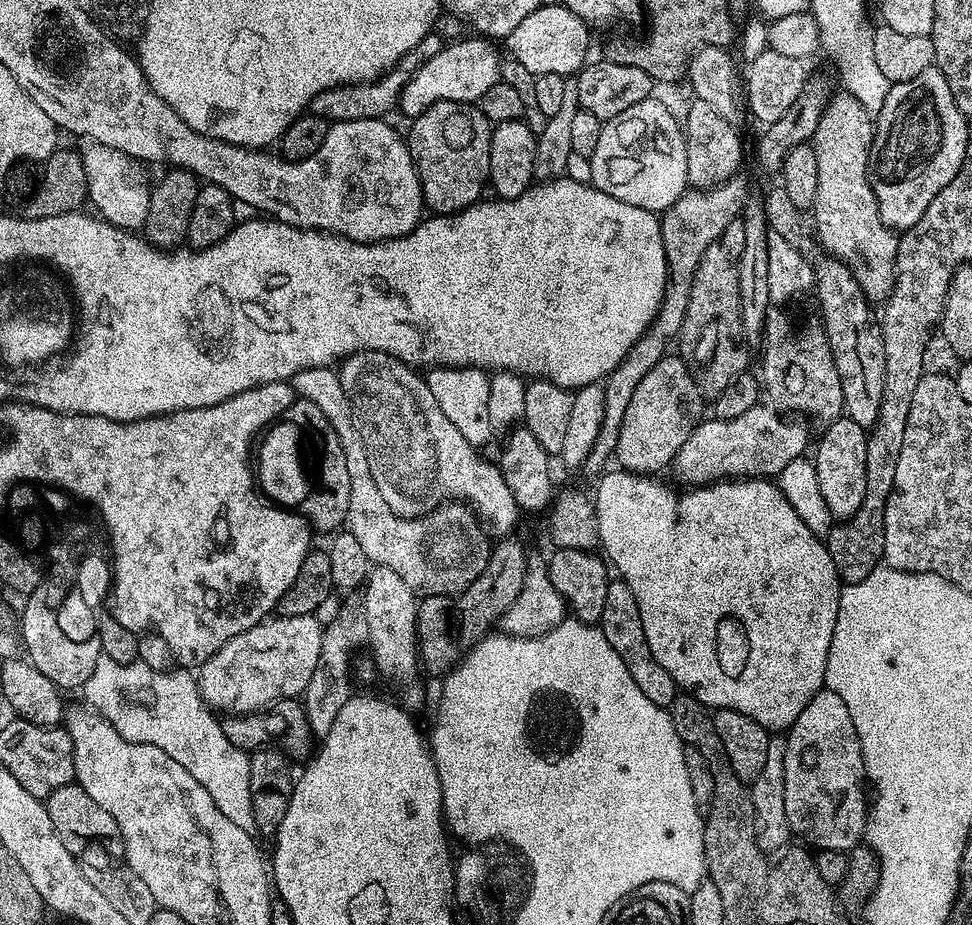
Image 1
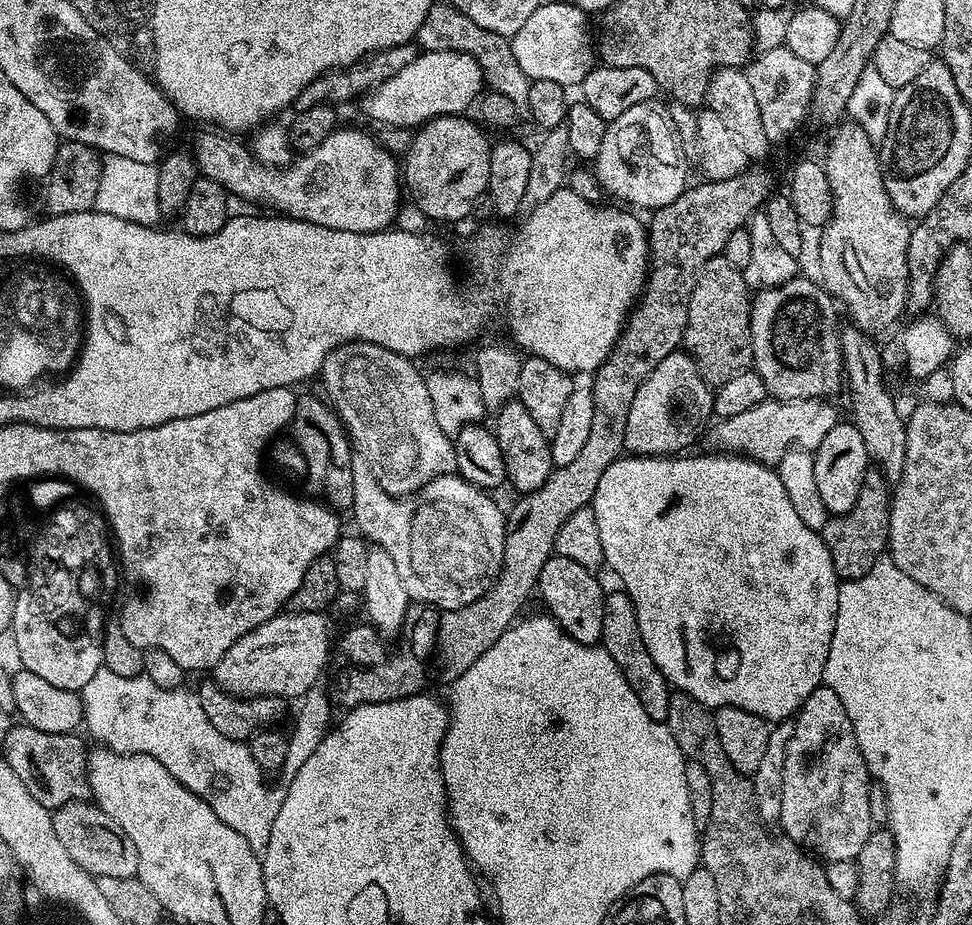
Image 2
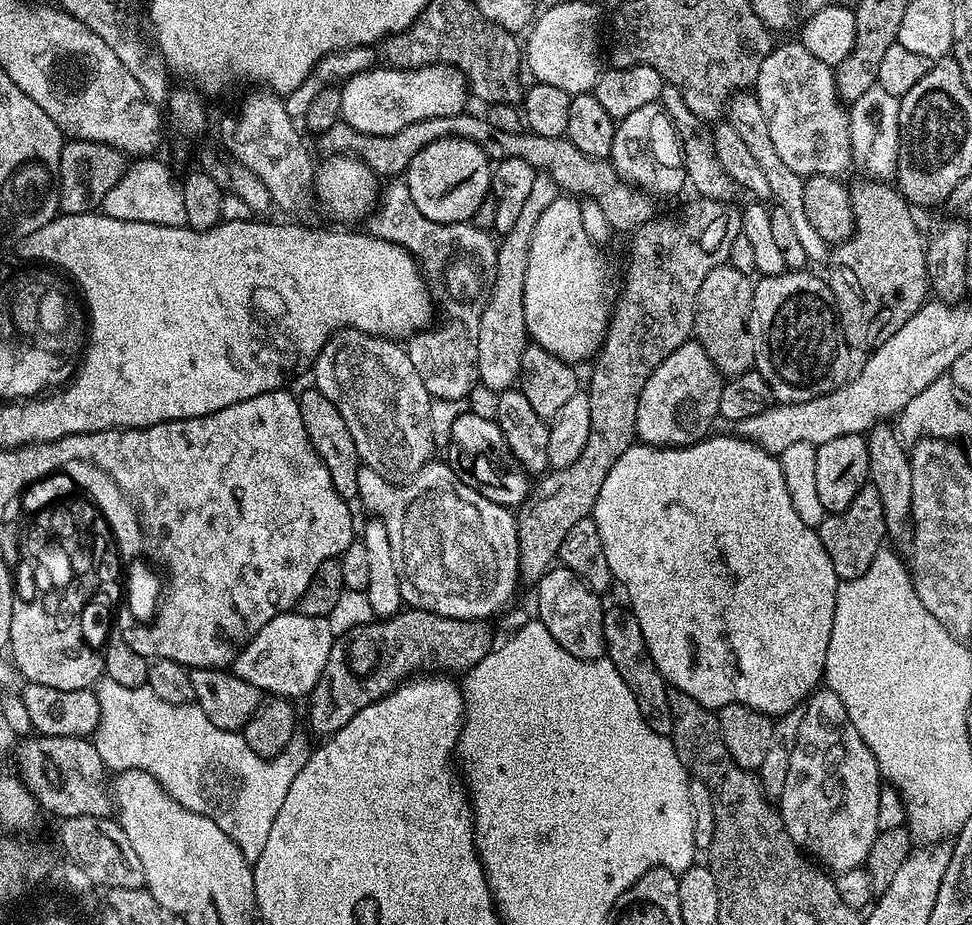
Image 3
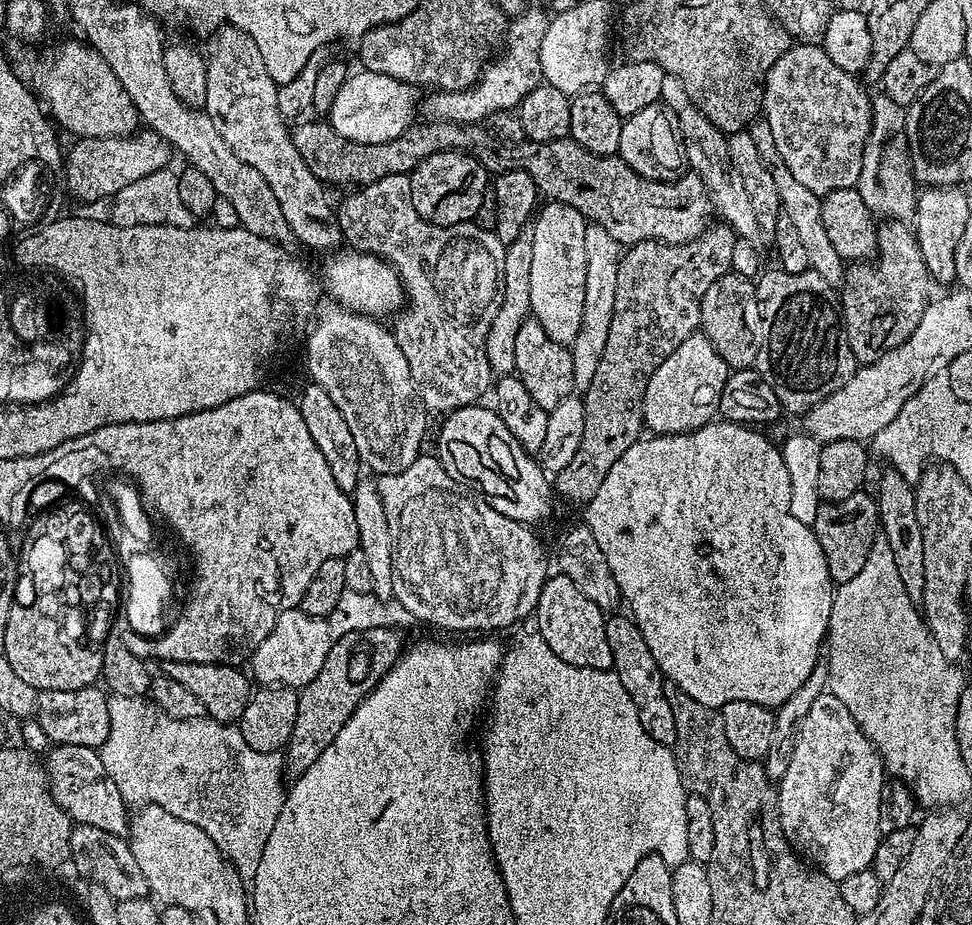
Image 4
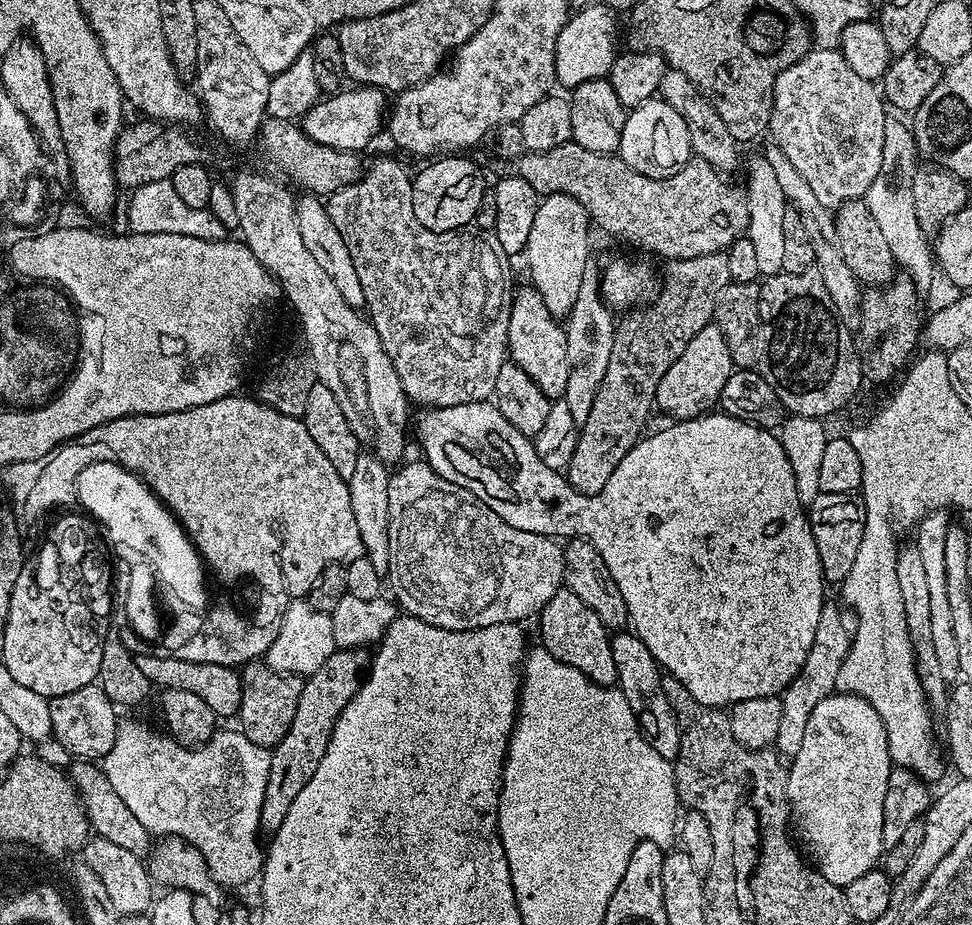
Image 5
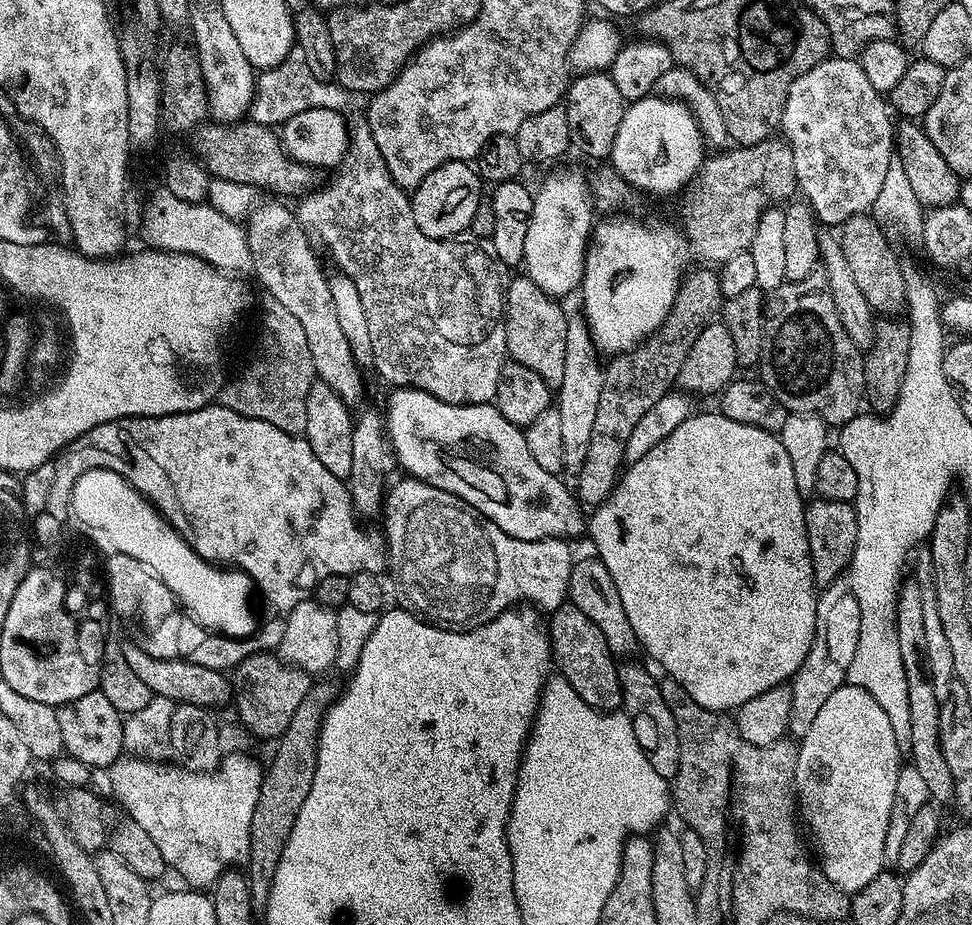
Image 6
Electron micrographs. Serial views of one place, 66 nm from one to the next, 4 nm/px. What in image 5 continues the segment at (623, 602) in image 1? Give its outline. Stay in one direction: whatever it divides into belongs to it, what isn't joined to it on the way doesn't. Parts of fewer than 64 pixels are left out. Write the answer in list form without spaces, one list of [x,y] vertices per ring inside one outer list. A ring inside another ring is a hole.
[[[620,630],[611,637],[614,654],[614,670],[616,684],[626,694],[626,702],[630,702],[630,710],[634,710],[634,718],[640,727],[640,733],[662,754],[662,758],[673,761],[680,749],[680,731],[673,710],[673,701],[666,698],[666,690],[662,690],[660,677],[662,669],[657,664],[654,654],[646,650],[646,642],[638,638],[631,630]]]

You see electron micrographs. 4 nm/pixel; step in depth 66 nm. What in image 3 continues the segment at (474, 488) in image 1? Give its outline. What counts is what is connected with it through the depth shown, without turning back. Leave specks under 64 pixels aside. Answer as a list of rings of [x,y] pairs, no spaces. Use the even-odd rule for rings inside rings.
[[[341,328],[333,332],[322,346],[314,361],[315,368],[315,388],[338,406],[338,414],[342,414],[346,430],[350,430],[350,438],[354,438],[354,446],[367,468],[390,481],[404,482],[415,477],[420,467],[433,459],[437,447],[431,438],[428,419],[434,398],[426,390],[422,378],[418,378],[418,370],[414,370],[414,365],[410,363],[407,347],[384,336],[371,336],[353,328]]]

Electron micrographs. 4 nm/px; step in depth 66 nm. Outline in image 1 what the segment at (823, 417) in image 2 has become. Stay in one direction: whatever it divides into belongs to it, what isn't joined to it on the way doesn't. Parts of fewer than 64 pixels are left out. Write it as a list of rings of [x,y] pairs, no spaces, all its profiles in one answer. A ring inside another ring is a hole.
[[[764,407],[746,410],[746,414],[729,420],[701,420],[670,465],[679,483],[699,486],[729,478],[776,478],[794,458],[805,455],[809,451],[809,425],[803,419],[781,414],[775,407]]]

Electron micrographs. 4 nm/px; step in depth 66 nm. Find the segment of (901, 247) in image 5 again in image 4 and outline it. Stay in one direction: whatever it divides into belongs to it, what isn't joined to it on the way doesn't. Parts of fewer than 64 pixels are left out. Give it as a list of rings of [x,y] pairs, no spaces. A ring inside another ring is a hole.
[[[883,94],[873,97],[872,128],[865,143],[858,183],[860,199],[866,202],[873,214],[885,212],[888,215],[885,217],[895,218],[900,222],[907,221],[915,213],[918,195],[918,185],[912,177],[904,113],[903,105],[894,102],[890,97]]]

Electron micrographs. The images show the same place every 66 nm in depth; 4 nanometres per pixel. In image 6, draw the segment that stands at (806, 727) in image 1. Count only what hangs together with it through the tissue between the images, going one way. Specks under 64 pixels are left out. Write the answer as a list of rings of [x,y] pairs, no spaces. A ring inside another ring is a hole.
[[[847,682],[822,706],[810,730],[799,737],[797,750],[797,769],[794,770],[798,816],[803,827],[808,827],[812,844],[816,847],[820,871],[834,886],[842,891],[855,894],[862,891],[880,872],[885,871],[884,851],[886,832],[890,826],[890,810],[894,806],[894,790],[902,767],[900,761],[902,741],[894,734],[886,710],[874,702],[866,690]]]

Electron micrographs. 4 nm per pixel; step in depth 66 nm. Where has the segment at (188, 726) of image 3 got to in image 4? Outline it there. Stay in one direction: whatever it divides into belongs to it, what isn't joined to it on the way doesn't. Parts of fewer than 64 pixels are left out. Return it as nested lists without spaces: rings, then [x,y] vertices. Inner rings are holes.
[[[109,695],[110,734],[98,749],[106,774],[114,778],[122,798],[132,806],[157,804],[174,818],[206,830],[242,878],[250,878],[262,862],[266,838],[278,822],[286,795],[286,760],[280,752],[259,752],[242,738],[239,727],[219,724],[211,718],[175,720],[143,696]]]

